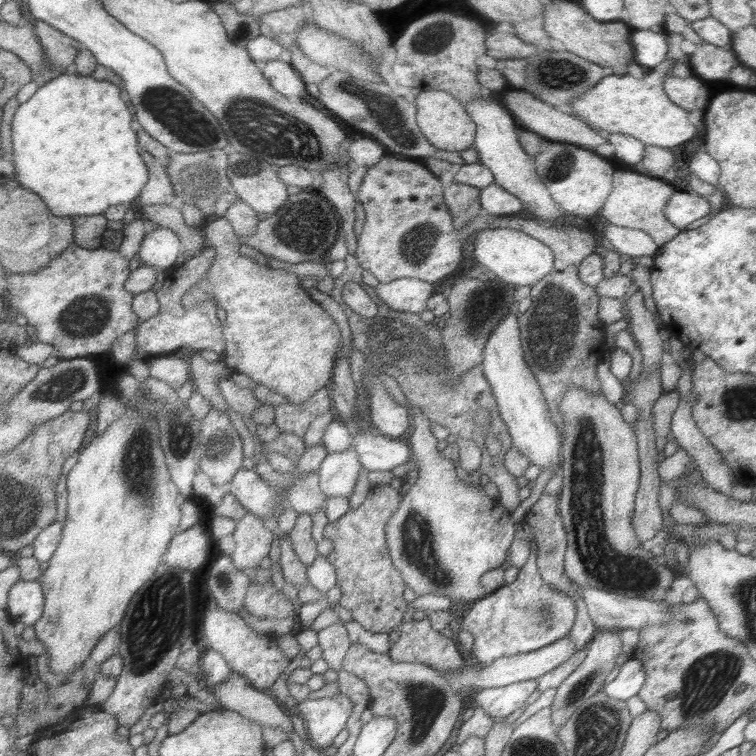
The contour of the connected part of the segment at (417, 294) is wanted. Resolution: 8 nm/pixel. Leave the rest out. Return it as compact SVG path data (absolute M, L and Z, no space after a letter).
M417 278L379 284L375 292L377 298L381 298L393 312L411 312L411 314L421 314L423 310L427 310L427 300L435 294L429 282Z

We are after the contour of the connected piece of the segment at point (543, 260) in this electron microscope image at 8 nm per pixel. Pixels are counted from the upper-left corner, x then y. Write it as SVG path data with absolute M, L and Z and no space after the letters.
M485 228L479 230L479 236L473 244L473 258L483 266L487 272L493 272L499 280L523 288L531 288L537 282L541 282L555 264L553 250L545 246L541 240L535 240L533 236L527 236L525 232L513 230L513 228Z

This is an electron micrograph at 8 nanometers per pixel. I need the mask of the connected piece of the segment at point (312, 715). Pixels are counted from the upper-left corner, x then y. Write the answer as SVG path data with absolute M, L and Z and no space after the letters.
M343 692L333 698L305 700L297 706L297 714L309 732L309 744L315 748L331 746L333 738L347 726L353 704Z

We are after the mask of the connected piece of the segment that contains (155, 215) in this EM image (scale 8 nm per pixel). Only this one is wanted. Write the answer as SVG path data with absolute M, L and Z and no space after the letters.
M157 204L157 206L141 206L137 208L143 218L147 218L147 224L157 224L161 228L173 230L179 240L183 242L183 250L201 250L205 248L205 236L201 230L189 228L181 216L179 204Z

